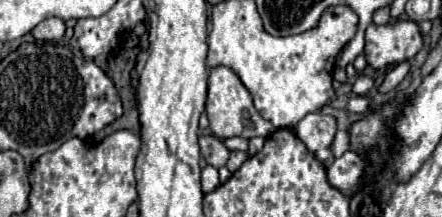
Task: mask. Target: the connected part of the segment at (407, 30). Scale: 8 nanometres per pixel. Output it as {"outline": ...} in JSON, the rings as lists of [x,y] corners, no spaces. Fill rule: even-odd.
{"outline":[[[395,20],[385,26],[371,24],[365,32],[365,56],[369,66],[385,68],[413,58],[423,38],[413,20]]]}

